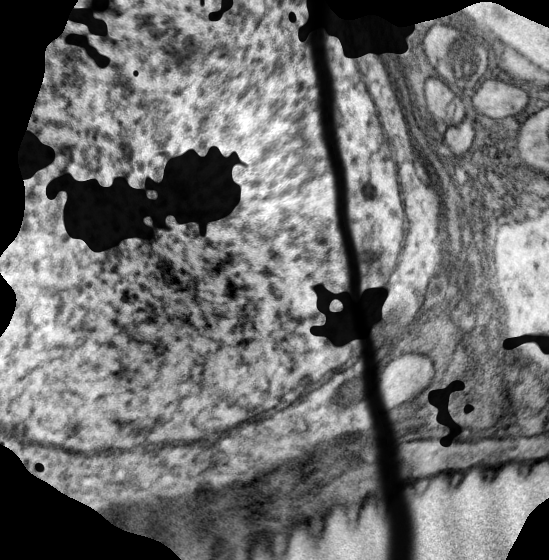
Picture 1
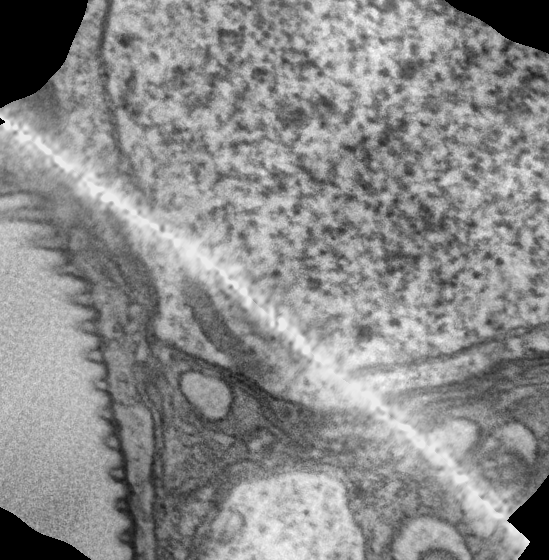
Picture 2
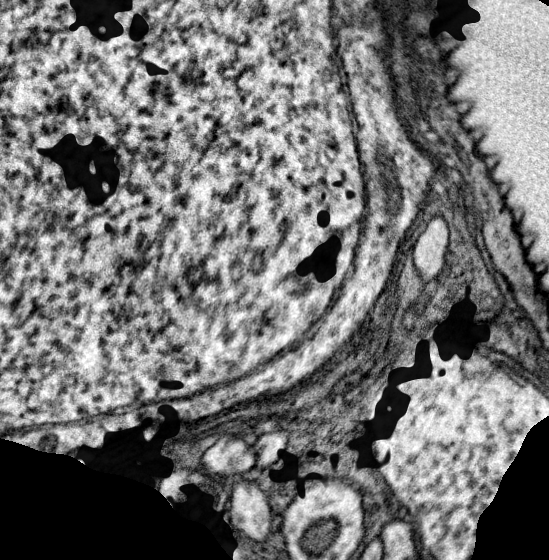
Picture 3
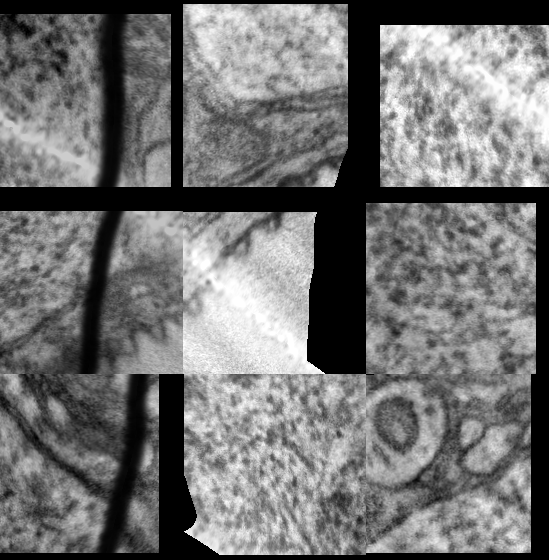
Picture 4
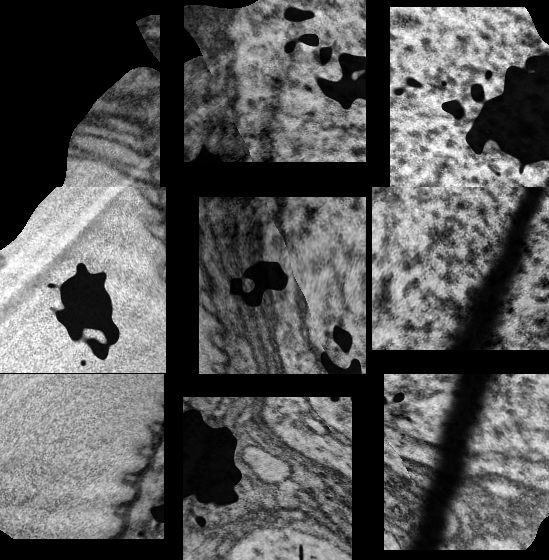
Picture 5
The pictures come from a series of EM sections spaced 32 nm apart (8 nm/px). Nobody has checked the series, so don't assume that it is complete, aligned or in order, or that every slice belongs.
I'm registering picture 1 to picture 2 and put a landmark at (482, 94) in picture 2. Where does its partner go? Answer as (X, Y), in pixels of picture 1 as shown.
(165, 81)

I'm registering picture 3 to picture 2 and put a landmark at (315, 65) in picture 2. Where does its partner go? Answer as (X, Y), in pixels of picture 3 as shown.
(139, 51)

